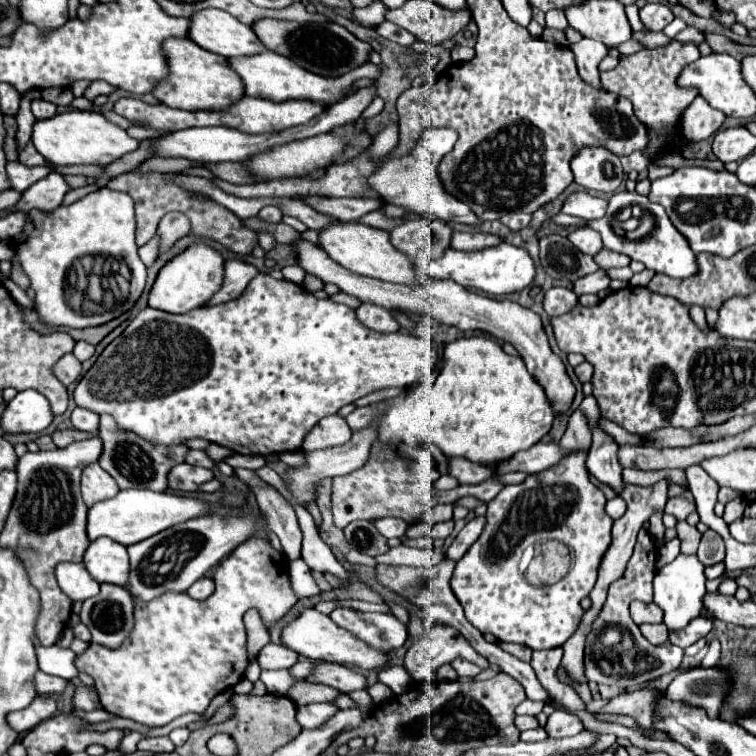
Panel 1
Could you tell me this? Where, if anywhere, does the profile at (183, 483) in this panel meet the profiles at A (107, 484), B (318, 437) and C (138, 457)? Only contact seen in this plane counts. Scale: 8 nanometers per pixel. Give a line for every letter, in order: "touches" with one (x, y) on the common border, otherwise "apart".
A: apart
B: apart
C: touches (169, 473)

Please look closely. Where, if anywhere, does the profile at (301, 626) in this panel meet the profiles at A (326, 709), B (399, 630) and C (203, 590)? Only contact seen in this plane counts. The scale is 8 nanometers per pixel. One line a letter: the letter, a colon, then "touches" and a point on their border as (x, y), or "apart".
A: apart
B: touches (355, 636)
C: apart

